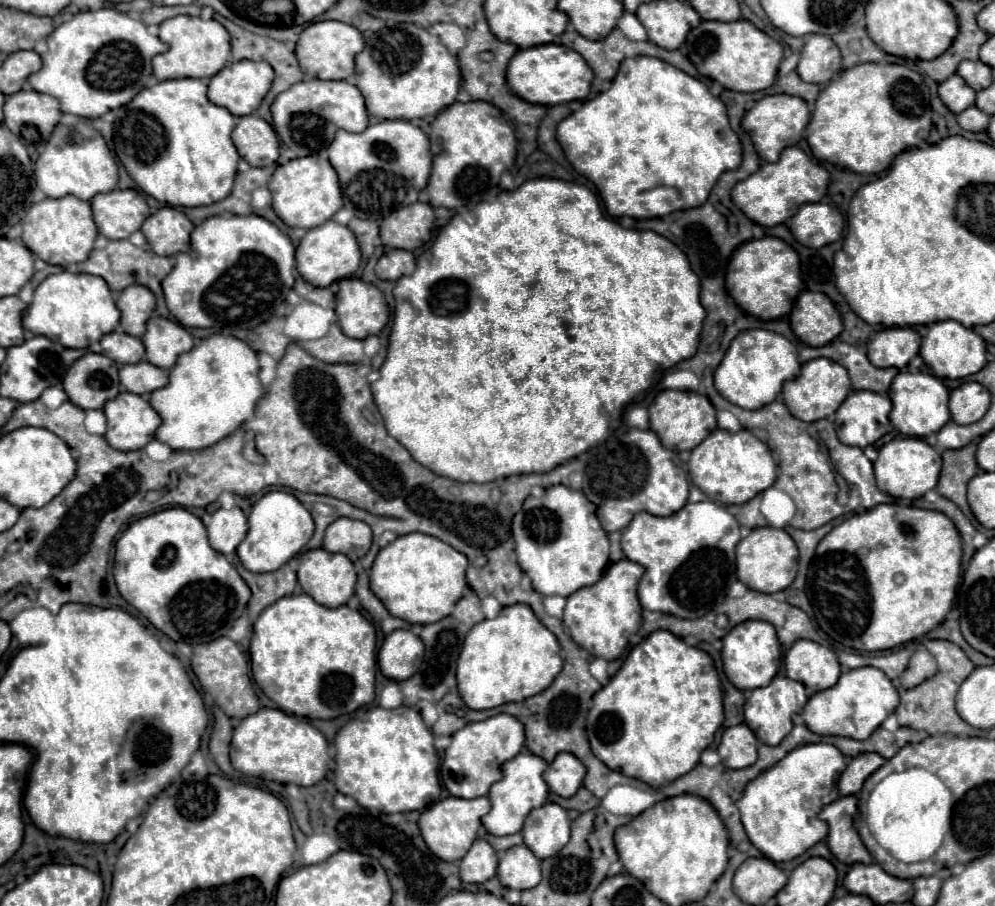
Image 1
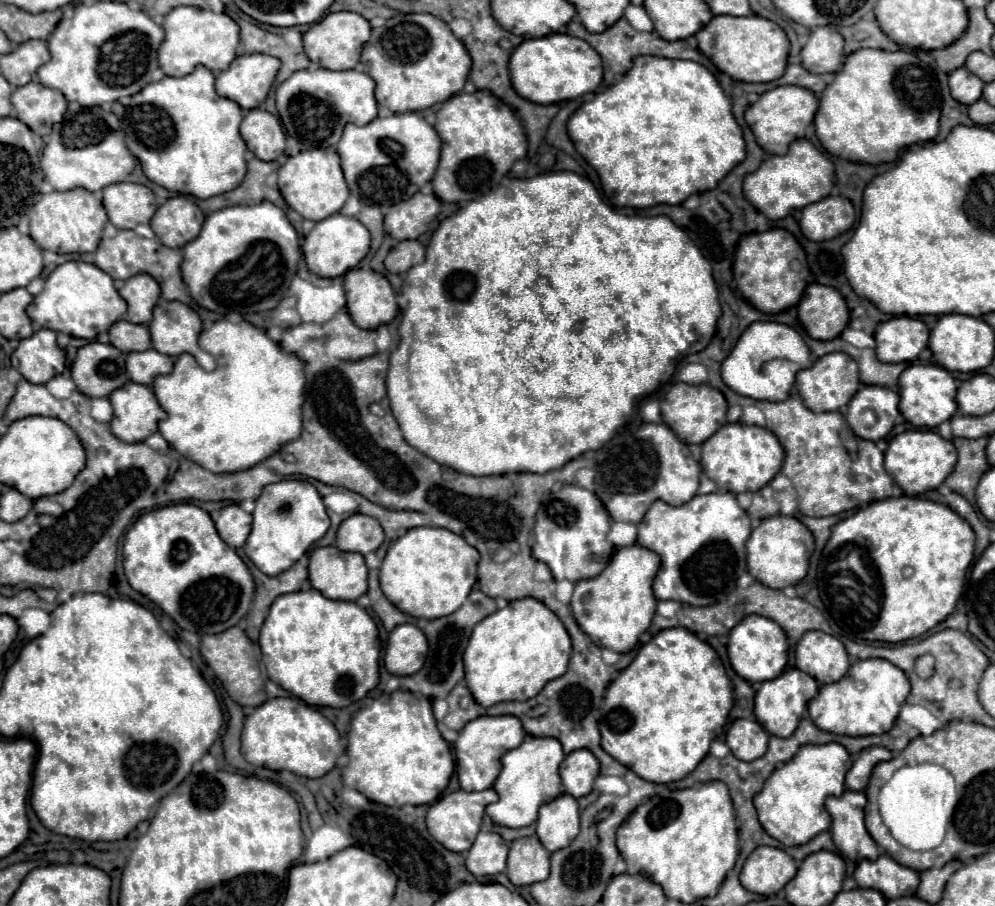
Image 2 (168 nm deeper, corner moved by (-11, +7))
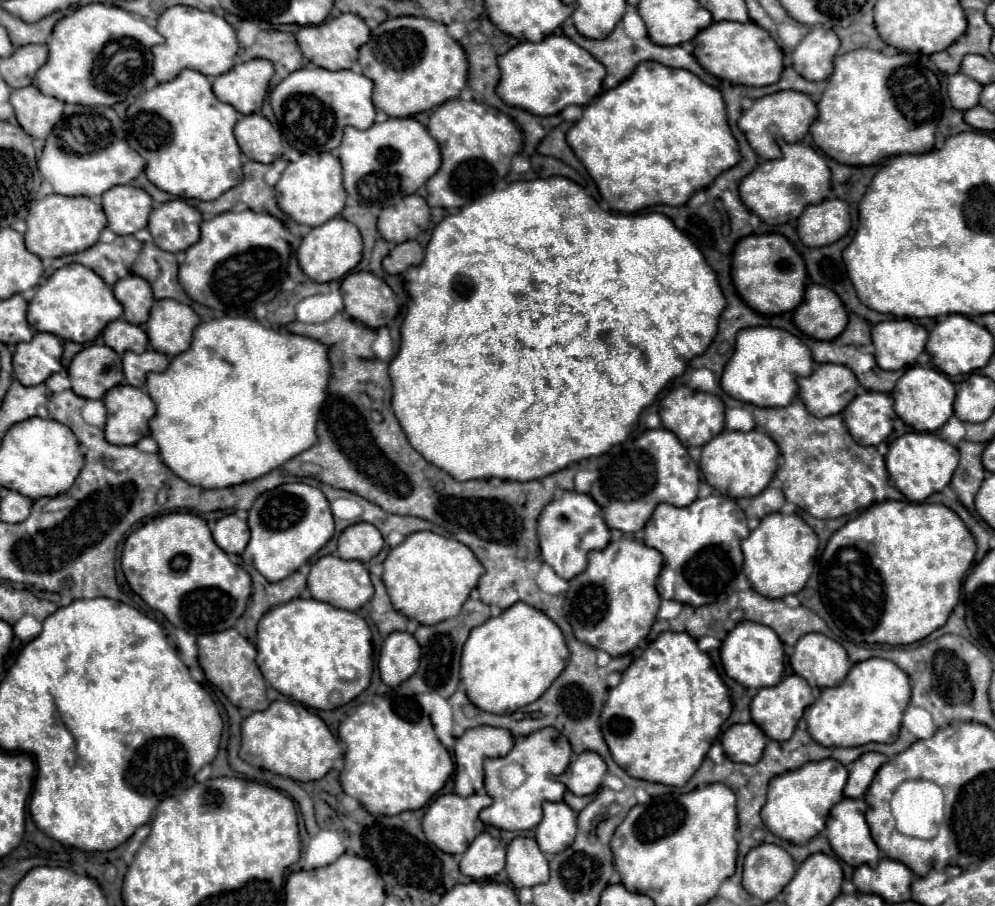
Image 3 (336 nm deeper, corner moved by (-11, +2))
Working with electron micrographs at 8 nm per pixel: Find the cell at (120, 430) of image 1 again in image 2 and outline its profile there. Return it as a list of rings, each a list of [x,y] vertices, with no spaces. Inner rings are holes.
[[[136,382],[116,388],[110,396],[110,404],[114,408],[114,418],[110,422],[112,434],[128,444],[146,440],[158,430],[158,422],[166,416],[152,388]]]

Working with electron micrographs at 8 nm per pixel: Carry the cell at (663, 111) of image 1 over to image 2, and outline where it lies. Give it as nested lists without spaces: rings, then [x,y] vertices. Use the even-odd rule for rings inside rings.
[[[638,56],[634,60],[634,66],[624,74],[624,78],[618,84],[608,86],[604,92],[598,92],[590,102],[584,102],[572,114],[572,118],[568,120],[568,136],[572,138],[574,148],[578,150],[578,154],[584,156],[584,160],[598,172],[604,196],[616,208],[624,208],[624,206],[650,208],[650,206],[656,206],[656,204],[682,204],[692,194],[700,194],[700,192],[716,188],[718,182],[736,164],[740,164],[746,158],[746,144],[744,144],[744,138],[742,138],[742,130],[732,116],[730,98],[724,94],[724,90],[720,88],[718,80],[712,76],[712,72],[706,70],[702,64],[692,62],[692,60],[668,60],[668,58],[658,58],[658,56]]]

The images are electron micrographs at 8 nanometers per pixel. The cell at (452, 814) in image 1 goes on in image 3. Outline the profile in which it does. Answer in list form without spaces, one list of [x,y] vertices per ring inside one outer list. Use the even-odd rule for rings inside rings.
[[[456,793],[440,795],[430,803],[430,807],[428,807],[428,811],[422,819],[424,835],[430,843],[434,843],[444,853],[450,853],[450,855],[464,853],[476,837],[476,827],[474,825],[478,821],[478,813],[484,807],[490,807],[490,805],[492,805],[492,797],[486,795],[486,793],[474,793],[470,797],[460,797]]]

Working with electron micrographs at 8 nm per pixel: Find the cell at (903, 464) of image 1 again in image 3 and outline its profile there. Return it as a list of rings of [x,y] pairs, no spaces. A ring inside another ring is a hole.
[[[904,433],[890,443],[886,455],[886,469],[894,487],[912,503],[920,503],[936,491],[942,491],[958,465],[958,449],[948,441],[942,441],[934,433]]]

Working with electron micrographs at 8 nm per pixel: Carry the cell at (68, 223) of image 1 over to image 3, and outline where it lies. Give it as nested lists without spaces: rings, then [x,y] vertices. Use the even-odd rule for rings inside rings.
[[[48,195],[32,203],[32,209],[26,219],[26,245],[38,257],[62,257],[70,253],[80,253],[90,249],[100,231],[106,227],[106,215],[102,205],[94,203],[90,197],[64,197],[64,195]]]

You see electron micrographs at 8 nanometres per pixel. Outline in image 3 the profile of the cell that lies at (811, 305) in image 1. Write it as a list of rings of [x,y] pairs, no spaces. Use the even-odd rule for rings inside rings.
[[[810,283],[806,287],[804,301],[794,311],[794,325],[812,339],[832,341],[844,331],[846,323],[848,313],[836,293],[832,293],[832,289],[824,289],[822,285]]]

